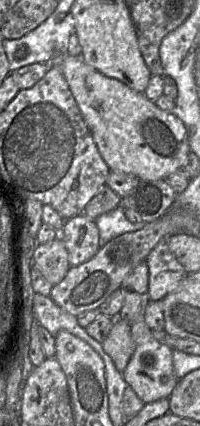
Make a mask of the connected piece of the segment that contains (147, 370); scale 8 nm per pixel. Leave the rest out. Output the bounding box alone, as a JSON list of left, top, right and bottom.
[122,319,179,404]

